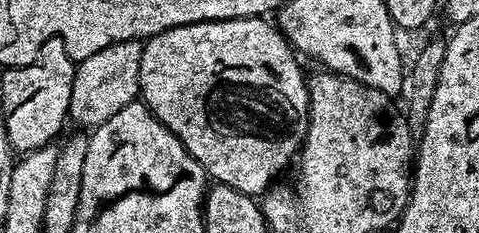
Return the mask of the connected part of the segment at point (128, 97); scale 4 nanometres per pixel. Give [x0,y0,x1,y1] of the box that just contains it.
[69,41,143,128]

